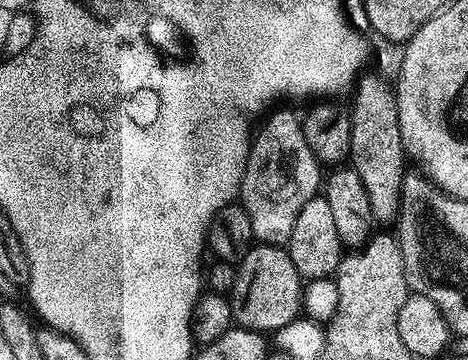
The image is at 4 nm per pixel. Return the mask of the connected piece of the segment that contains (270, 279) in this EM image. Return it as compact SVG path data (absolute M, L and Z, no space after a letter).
M260 244L247 249L235 269L235 285L229 294L234 323L254 332L274 334L281 326L293 322L301 312L304 281L293 266L286 247L278 244Z

